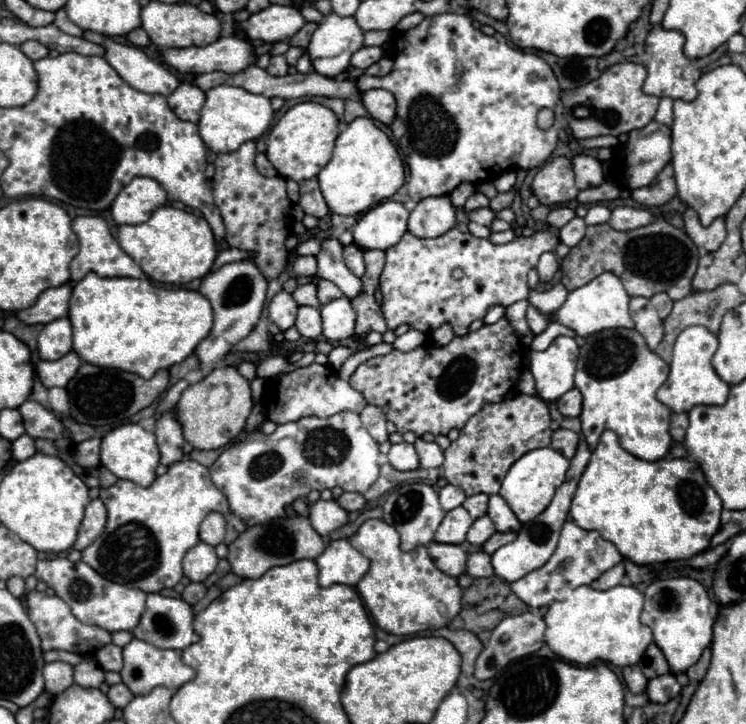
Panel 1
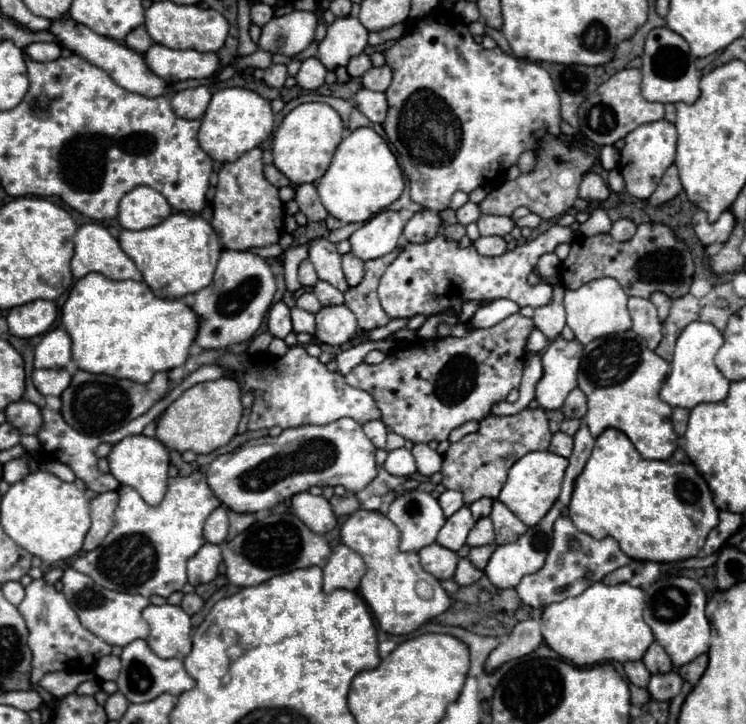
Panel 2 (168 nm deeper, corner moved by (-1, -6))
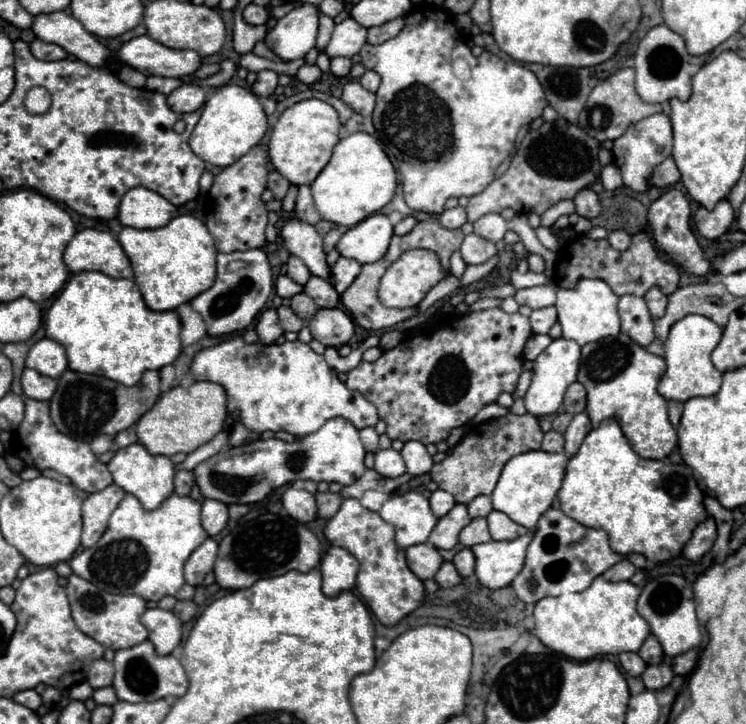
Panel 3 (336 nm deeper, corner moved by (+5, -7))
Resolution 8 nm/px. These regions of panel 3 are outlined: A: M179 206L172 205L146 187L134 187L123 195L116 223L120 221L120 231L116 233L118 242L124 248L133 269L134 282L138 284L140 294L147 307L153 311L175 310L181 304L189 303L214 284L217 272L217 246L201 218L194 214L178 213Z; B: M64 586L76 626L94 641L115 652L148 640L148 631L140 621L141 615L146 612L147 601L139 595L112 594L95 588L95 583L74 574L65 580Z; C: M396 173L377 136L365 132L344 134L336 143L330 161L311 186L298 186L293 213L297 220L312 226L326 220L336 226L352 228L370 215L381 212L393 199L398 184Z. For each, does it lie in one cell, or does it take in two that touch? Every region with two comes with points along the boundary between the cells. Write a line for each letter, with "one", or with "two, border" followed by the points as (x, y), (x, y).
A: two, border (177, 215), (163, 226), (156, 228), (120, 227)
B: one
C: two, border (311, 186), (311, 197), (321, 219)

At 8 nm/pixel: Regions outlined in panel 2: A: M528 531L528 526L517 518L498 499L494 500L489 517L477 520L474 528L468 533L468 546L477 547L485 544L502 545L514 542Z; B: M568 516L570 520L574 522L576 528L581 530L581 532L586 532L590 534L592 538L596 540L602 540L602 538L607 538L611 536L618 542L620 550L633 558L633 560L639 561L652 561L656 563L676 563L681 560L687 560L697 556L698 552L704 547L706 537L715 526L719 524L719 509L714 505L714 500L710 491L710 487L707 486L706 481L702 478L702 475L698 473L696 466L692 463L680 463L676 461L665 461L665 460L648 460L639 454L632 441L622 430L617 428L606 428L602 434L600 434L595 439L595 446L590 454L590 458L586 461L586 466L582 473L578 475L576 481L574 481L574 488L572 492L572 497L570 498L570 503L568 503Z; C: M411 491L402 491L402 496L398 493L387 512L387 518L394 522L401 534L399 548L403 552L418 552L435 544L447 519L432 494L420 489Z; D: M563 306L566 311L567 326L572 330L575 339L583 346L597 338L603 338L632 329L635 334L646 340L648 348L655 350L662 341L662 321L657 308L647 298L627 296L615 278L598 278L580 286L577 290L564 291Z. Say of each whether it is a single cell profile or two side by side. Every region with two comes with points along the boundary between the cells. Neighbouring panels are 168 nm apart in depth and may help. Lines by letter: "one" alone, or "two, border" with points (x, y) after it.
A: two, border (489, 517), (493, 525), (495, 542)
B: one
C: one
D: two, border (629, 297), (626, 300), (626, 306), (631, 321), (631, 328)

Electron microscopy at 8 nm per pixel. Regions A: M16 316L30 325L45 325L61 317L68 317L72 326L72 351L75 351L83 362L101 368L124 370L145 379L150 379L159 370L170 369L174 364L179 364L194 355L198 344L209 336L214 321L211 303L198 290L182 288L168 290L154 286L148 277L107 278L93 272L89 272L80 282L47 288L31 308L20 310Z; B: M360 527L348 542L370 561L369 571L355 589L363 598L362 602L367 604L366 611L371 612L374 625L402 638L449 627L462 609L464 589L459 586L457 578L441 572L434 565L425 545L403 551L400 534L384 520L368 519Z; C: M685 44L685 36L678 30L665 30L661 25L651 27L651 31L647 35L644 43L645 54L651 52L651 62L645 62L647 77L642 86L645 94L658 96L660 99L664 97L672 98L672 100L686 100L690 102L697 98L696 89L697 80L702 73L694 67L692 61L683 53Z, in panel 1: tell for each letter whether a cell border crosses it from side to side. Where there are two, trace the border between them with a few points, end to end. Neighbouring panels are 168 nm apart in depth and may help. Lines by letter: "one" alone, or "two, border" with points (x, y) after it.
A: two, border (73, 284), (69, 296), (68, 316)
B: one
C: one

